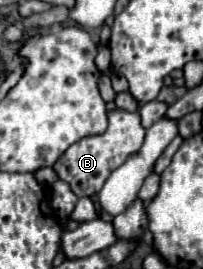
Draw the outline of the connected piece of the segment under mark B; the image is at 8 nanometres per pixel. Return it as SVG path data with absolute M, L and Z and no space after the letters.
M112 110L108 112L108 130L100 136L88 136L82 138L80 142L72 144L64 156L56 162L54 172L60 176L60 180L68 182L72 192L82 198L82 196L94 196L100 192L104 182L108 180L108 174L116 170L116 166L122 166L128 156L136 154L142 146L146 130L140 124L140 114L138 112L126 112L126 110Z

